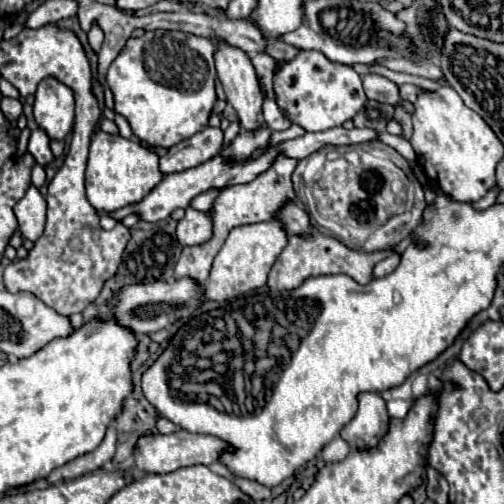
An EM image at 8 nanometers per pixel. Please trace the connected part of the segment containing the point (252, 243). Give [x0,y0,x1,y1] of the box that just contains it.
[204,220,288,302]

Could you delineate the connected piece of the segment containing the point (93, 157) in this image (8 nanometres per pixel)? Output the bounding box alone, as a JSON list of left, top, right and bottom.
[86,130,164,212]

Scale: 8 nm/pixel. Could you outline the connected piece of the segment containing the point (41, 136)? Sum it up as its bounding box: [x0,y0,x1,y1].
[28,128,54,166]

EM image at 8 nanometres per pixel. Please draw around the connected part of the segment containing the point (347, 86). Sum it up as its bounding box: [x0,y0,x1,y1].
[274,50,368,132]

